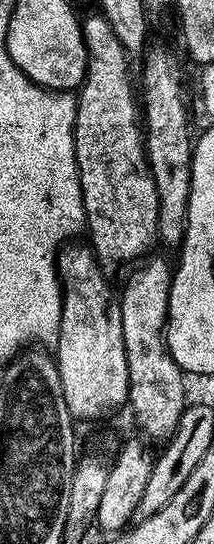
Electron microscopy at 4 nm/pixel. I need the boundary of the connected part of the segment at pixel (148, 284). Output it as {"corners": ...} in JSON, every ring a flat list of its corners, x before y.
{"corners":[[154,255,130,268,131,276,123,287,123,296,121,293,117,300,121,311,125,357,128,361,129,410,135,414,135,423,144,431,144,436,152,435,155,439,167,441,177,429,187,403,182,385,184,372,177,361,173,361,165,338,173,267,161,256]]}

